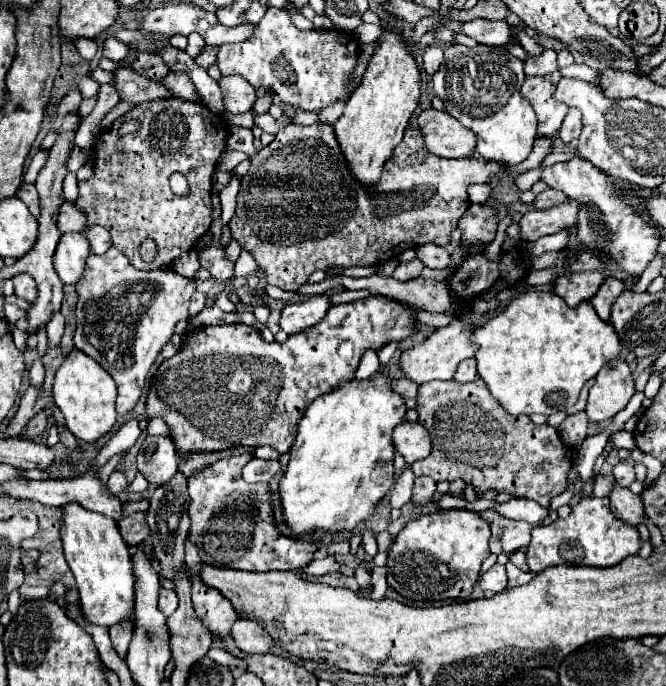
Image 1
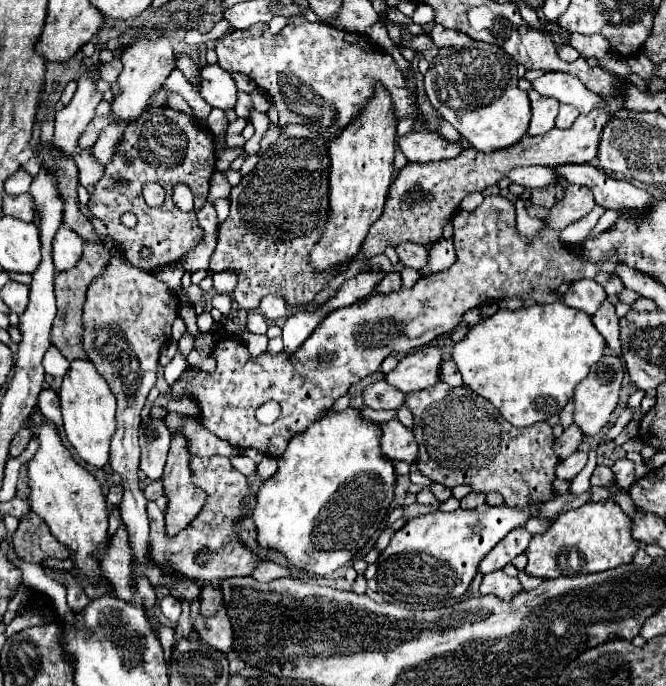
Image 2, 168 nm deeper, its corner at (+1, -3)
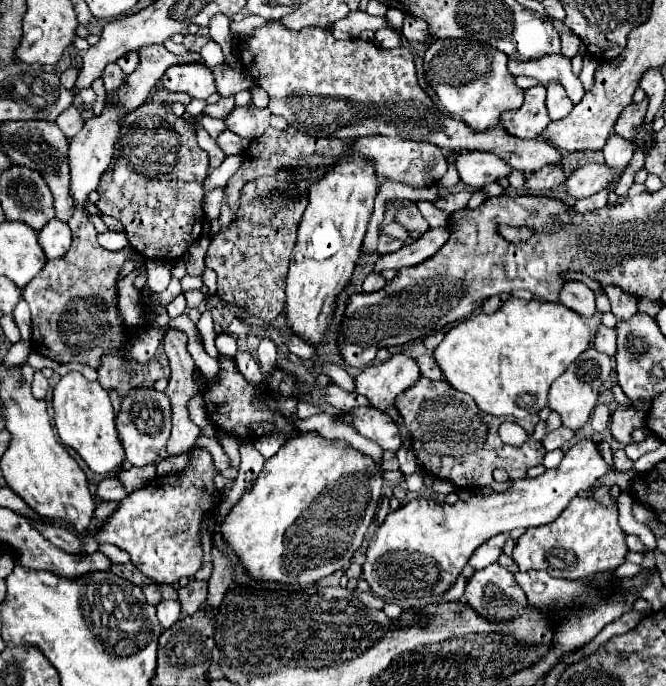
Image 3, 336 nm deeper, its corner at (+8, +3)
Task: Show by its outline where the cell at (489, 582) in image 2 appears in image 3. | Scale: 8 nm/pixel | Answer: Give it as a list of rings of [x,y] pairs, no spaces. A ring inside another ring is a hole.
[[[493,563],[481,571],[475,571],[465,587],[465,599],[467,603],[479,611],[481,617],[487,617],[489,621],[505,621],[505,617],[515,617],[515,613],[523,611],[523,605],[527,605],[527,597],[523,589],[517,585],[511,571],[503,569],[499,563]]]

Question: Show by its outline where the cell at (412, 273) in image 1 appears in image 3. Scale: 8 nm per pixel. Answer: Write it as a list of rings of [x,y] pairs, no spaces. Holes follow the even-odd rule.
[[[371,273],[365,281],[363,281],[363,291],[367,291],[367,293],[371,293],[371,291],[379,291],[379,289],[383,289],[385,287],[385,277],[381,277],[379,273]]]

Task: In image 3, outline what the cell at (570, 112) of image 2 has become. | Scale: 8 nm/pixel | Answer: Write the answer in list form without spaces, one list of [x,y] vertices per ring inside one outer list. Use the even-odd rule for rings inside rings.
[[[555,83],[547,85],[547,109],[549,109],[549,117],[553,121],[563,119],[571,113],[573,103],[561,85],[555,85]]]

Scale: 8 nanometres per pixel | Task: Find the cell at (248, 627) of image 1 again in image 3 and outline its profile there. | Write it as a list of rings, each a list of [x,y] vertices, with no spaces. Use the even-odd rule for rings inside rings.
[[[191,579],[177,593],[179,593],[179,603],[181,603],[181,619],[189,617],[207,603],[207,581]]]

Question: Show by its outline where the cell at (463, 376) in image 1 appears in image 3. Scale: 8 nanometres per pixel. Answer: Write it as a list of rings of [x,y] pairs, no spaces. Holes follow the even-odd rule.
[[[421,355],[415,361],[417,361],[423,377],[427,377],[427,379],[443,379],[443,371],[439,369],[439,365],[433,361],[431,355]]]

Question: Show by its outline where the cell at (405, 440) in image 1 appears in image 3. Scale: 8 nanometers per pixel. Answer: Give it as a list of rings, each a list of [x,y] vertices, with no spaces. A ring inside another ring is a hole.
[[[357,407],[357,409],[351,409],[343,419],[349,423],[355,423],[357,431],[363,437],[369,437],[371,441],[379,443],[383,449],[399,451],[401,447],[399,429],[387,413],[375,407]]]

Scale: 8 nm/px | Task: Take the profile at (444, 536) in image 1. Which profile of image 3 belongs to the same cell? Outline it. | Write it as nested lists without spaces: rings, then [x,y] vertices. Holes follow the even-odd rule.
[[[581,441],[577,445],[573,445],[561,465],[557,469],[549,469],[539,477],[533,479],[519,479],[515,481],[507,491],[503,493],[489,493],[489,495],[473,495],[467,501],[457,501],[453,505],[447,505],[443,501],[431,501],[431,499],[413,499],[409,503],[405,503],[401,509],[391,511],[383,525],[377,529],[375,537],[369,543],[367,549],[367,557],[363,563],[363,577],[369,583],[371,591],[387,601],[395,601],[395,599],[439,599],[447,593],[447,589],[455,583],[455,579],[461,575],[463,567],[467,565],[469,557],[473,555],[473,551],[483,545],[487,539],[491,539],[493,535],[499,533],[511,533],[517,527],[529,529],[529,527],[539,527],[539,525],[547,525],[551,521],[555,521],[561,511],[569,505],[569,501],[587,491],[595,479],[611,473],[611,465],[607,465],[597,449],[597,445],[593,441]]]

